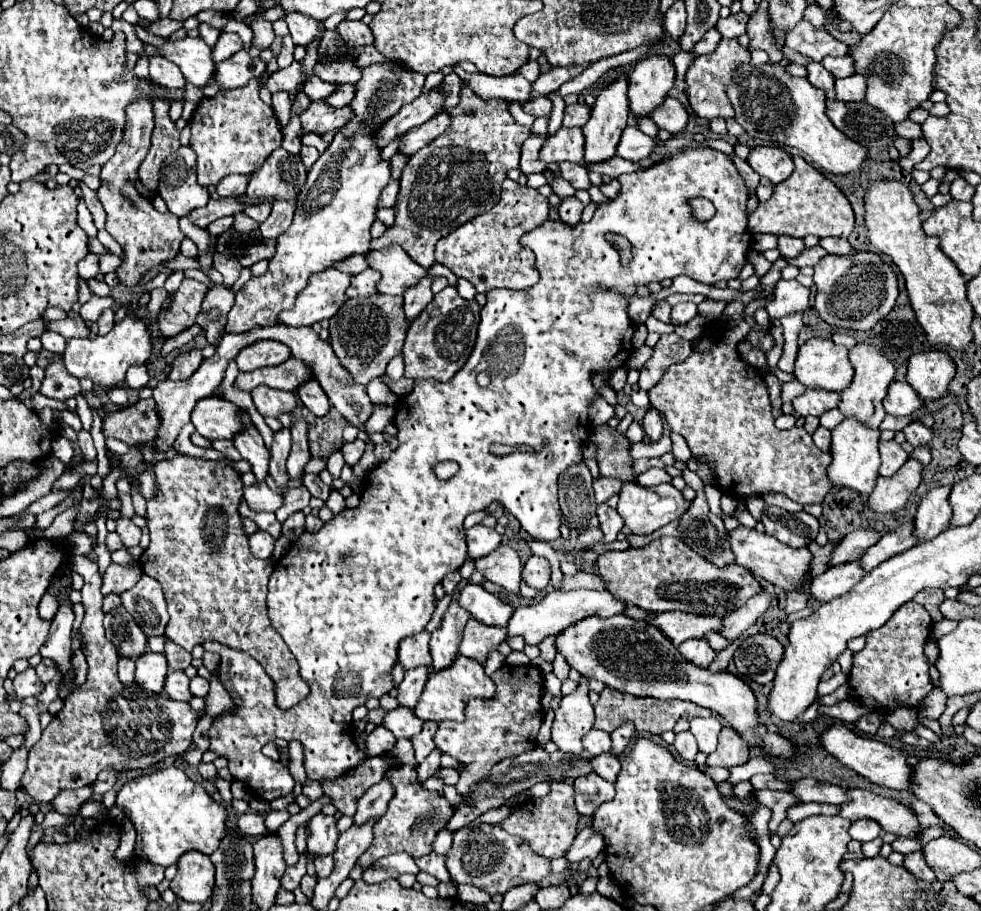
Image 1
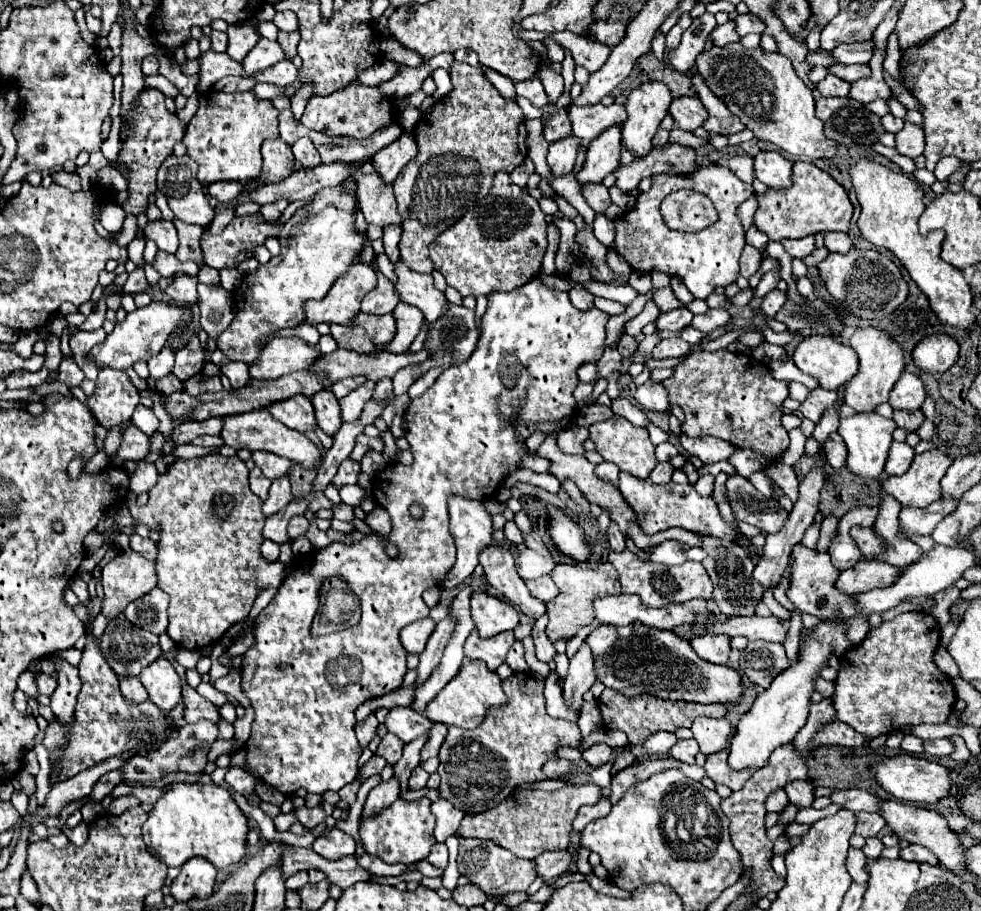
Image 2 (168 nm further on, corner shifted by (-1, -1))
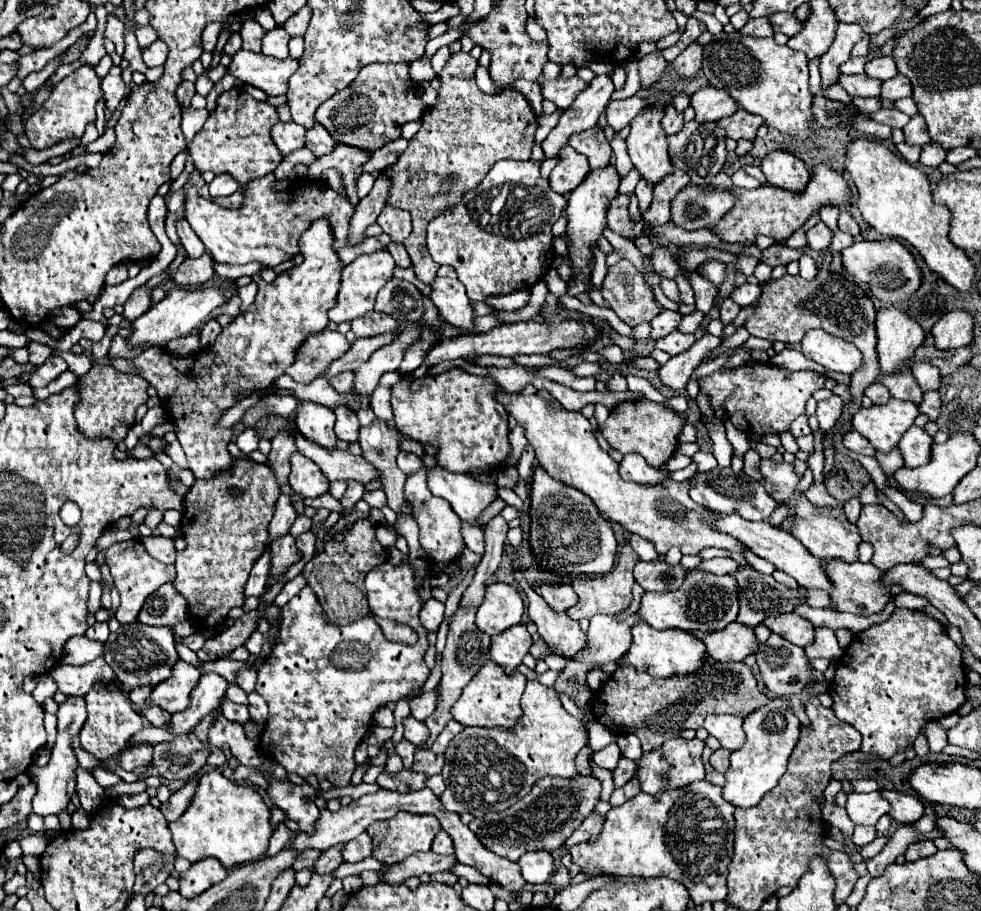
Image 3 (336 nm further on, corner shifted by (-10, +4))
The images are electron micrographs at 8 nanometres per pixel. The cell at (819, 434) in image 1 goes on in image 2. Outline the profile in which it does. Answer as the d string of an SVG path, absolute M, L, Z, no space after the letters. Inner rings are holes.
M831 433L829 439L823 443L823 453L825 453L825 457L827 457L827 461L833 469L843 467L843 463L845 463L845 443L843 443L841 435Z

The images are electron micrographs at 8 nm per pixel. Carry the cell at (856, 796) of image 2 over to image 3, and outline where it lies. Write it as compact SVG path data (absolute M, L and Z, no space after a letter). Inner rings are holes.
M882 790L882 794L886 794L886 800L890 800L892 804L890 816L896 822L912 824L924 816L924 804L916 796L902 794L902 792L890 792L890 790Z

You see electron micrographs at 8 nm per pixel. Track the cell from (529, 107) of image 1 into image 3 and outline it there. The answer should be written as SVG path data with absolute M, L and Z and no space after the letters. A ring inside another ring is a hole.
M590 128L582 134L576 134L574 138L570 138L570 146L588 158L590 170L606 168L614 158L614 152L600 128Z

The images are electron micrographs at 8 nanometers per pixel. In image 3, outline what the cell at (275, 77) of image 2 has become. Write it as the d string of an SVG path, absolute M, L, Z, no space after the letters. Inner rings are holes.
M240 50L232 56L228 72L242 80L244 84L256 86L268 96L284 96L288 92L288 78L296 70L296 60L278 60L266 54L254 54Z

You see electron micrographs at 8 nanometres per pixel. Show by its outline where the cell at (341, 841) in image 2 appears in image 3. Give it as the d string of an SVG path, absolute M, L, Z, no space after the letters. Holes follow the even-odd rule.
M362 832L358 838L350 840L342 852L344 862L360 862L372 854L372 838Z

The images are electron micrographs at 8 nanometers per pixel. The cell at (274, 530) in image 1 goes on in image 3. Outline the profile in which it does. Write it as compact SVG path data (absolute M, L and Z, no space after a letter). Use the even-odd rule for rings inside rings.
M282 494L278 498L278 504L276 504L274 518L272 518L270 526L268 526L268 530L270 530L268 532L268 544L272 544L274 540L278 540L280 536L288 534L288 530L290 530L290 526L292 526L294 520L296 520L296 512L294 512L294 508L290 504L290 498L286 494Z

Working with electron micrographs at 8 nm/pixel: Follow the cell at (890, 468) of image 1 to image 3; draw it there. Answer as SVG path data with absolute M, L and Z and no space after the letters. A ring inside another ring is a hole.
M912 426L898 444L902 450L902 456L904 456L904 464L908 468L916 468L916 466L930 462L932 444L934 444L934 438L924 428Z

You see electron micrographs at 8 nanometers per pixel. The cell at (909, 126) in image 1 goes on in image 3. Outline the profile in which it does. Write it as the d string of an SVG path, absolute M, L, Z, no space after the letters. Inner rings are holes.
M884 108L876 110L876 112L868 114L868 118L874 120L874 122L878 122L878 124L886 124L890 128L904 128L906 122L910 120L910 116L894 110L894 108L890 108L890 110L884 110Z

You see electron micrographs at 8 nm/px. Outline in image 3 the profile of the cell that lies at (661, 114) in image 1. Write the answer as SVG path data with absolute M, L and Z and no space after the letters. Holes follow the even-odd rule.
M706 86L700 88L696 94L692 94L692 108L696 110L696 120L704 124L732 116L740 106L738 102L734 102L730 92Z

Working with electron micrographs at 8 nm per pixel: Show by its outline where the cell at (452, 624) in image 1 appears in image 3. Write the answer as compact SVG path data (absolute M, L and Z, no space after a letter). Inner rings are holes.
M436 690L424 692L410 702L410 716L424 722L434 712L434 706L436 706Z

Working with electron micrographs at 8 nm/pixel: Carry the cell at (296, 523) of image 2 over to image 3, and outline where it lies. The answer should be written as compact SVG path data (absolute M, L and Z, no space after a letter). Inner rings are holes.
M302 514L302 516L298 516L298 518L296 518L296 522L292 524L292 528L290 528L290 534L292 534L294 538L298 538L300 534L308 532L310 528L312 528L312 520L310 520L308 516L304 516L304 514Z

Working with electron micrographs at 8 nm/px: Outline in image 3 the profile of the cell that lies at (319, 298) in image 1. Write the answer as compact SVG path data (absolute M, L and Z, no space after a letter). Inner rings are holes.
M386 248L376 250L372 254L362 254L352 264L348 264L342 270L342 286L340 286L340 292L338 292L338 302L328 312L330 320L336 322L336 324L340 324L340 322L352 322L354 318L360 318L366 312L370 312L374 308L374 300L376 300L378 290L392 278L394 268L396 268L396 262L394 262L392 254Z

